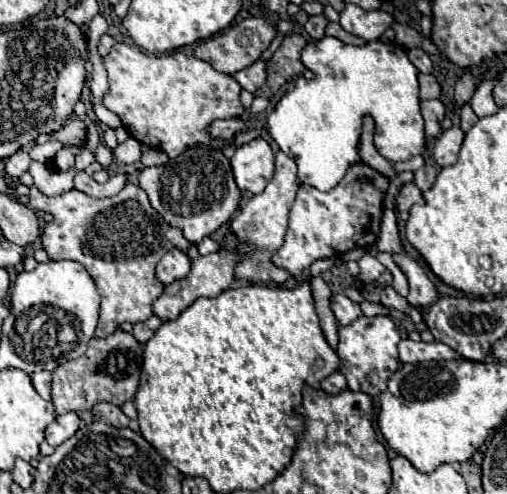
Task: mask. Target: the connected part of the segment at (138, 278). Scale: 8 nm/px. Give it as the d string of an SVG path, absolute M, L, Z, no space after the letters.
M131 182L119 194L103 200L95 200L79 190L47 198L31 186L29 206L53 214L53 222L45 226L45 236L41 236L49 258L77 260L95 280L101 294L101 314L95 332L99 338L113 334L123 322L145 322L153 314L153 300L163 292L163 284L155 278L157 262L173 248L189 248L189 242L183 242L183 232L165 224L149 204L147 194Z

